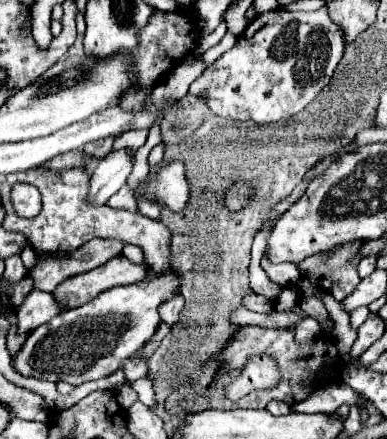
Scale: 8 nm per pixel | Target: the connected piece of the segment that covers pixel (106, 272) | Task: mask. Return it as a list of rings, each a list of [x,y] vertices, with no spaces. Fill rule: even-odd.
[[[116,256],[114,260],[110,260],[110,264],[98,266],[84,274],[70,276],[68,280],[56,286],[52,296],[62,306],[62,310],[78,308],[96,298],[100,292],[106,292],[114,286],[128,286],[140,282],[146,272],[148,270],[144,264],[134,264],[124,256]]]

